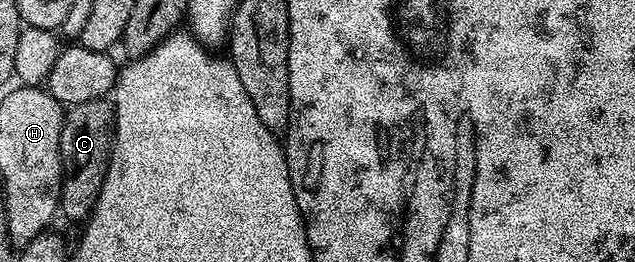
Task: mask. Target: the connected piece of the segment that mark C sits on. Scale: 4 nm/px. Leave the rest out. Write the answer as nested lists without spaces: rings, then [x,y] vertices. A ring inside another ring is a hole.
[[[105,97],[94,101],[73,103],[64,112],[64,128],[60,138],[60,164],[64,167],[64,177],[60,184],[60,205],[58,208],[61,216],[68,219],[87,220],[96,208],[100,199],[102,185],[106,181],[108,158],[112,155],[112,140],[116,126],[116,109],[111,98]]]

